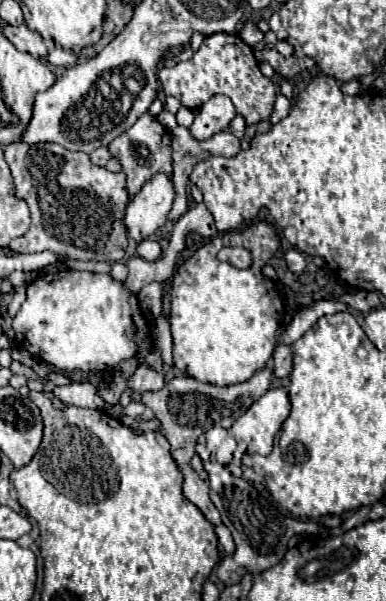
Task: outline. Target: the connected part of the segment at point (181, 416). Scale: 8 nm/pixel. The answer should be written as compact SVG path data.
M265 367L265 369L257 371L249 381L243 381L237 385L217 387L211 383L201 383L201 381L187 377L187 375L179 375L179 377L173 377L169 383L165 383L165 387L161 391L141 395L141 401L149 409L153 409L155 417L163 425L163 435L167 437L167 441L171 445L171 455L173 455L175 463L179 465L183 479L185 479L183 481L183 495L193 505L197 505L199 511L215 525L219 523L219 511L215 509L215 505L209 499L209 485L191 467L191 457L195 455L197 437L213 425L221 425L221 427L229 429L237 417L241 417L259 397L263 397L271 389L271 383L273 383L273 369Z

